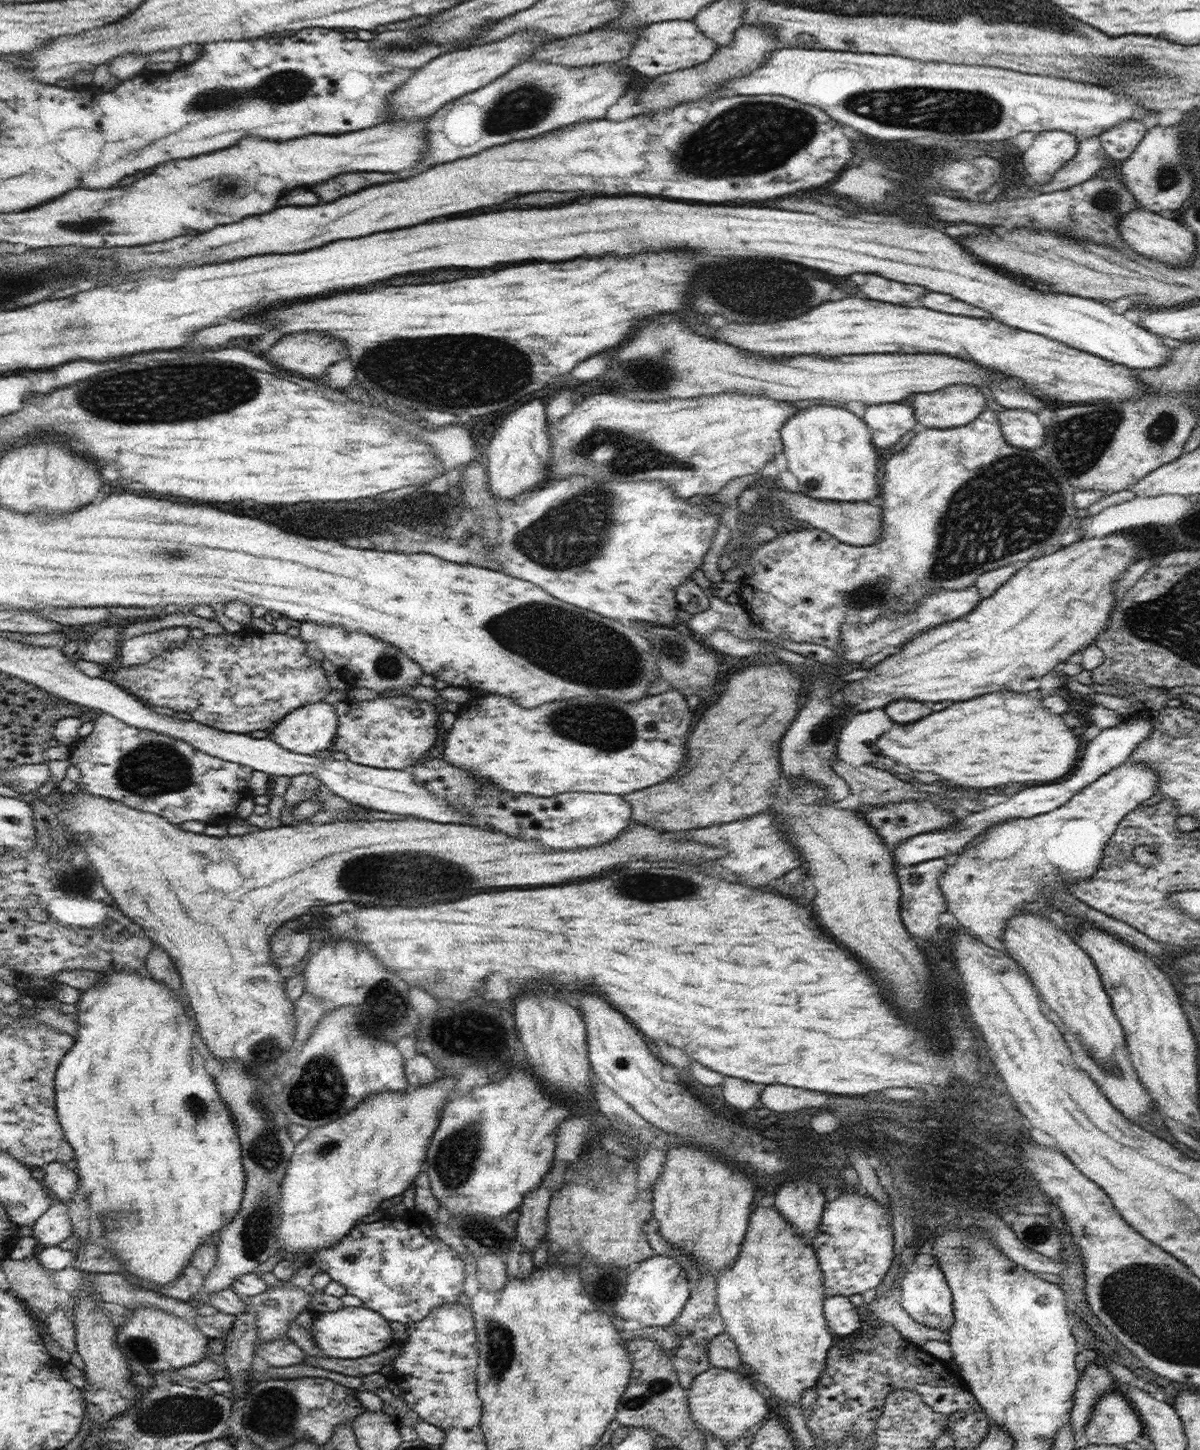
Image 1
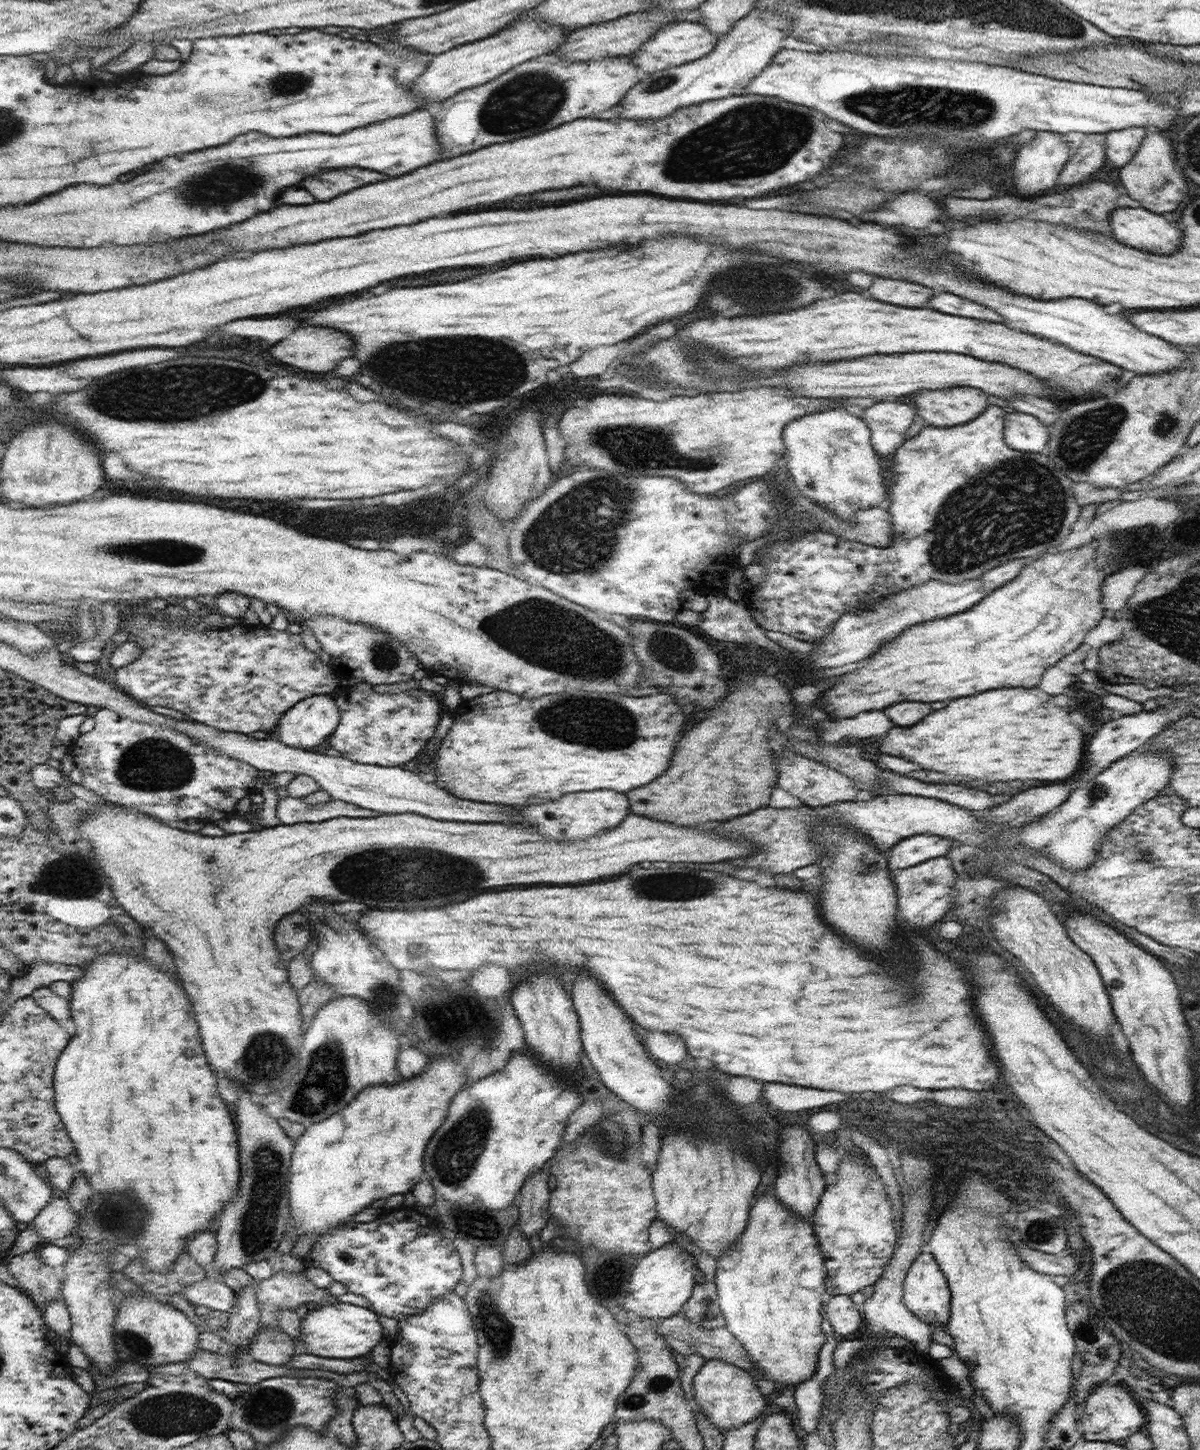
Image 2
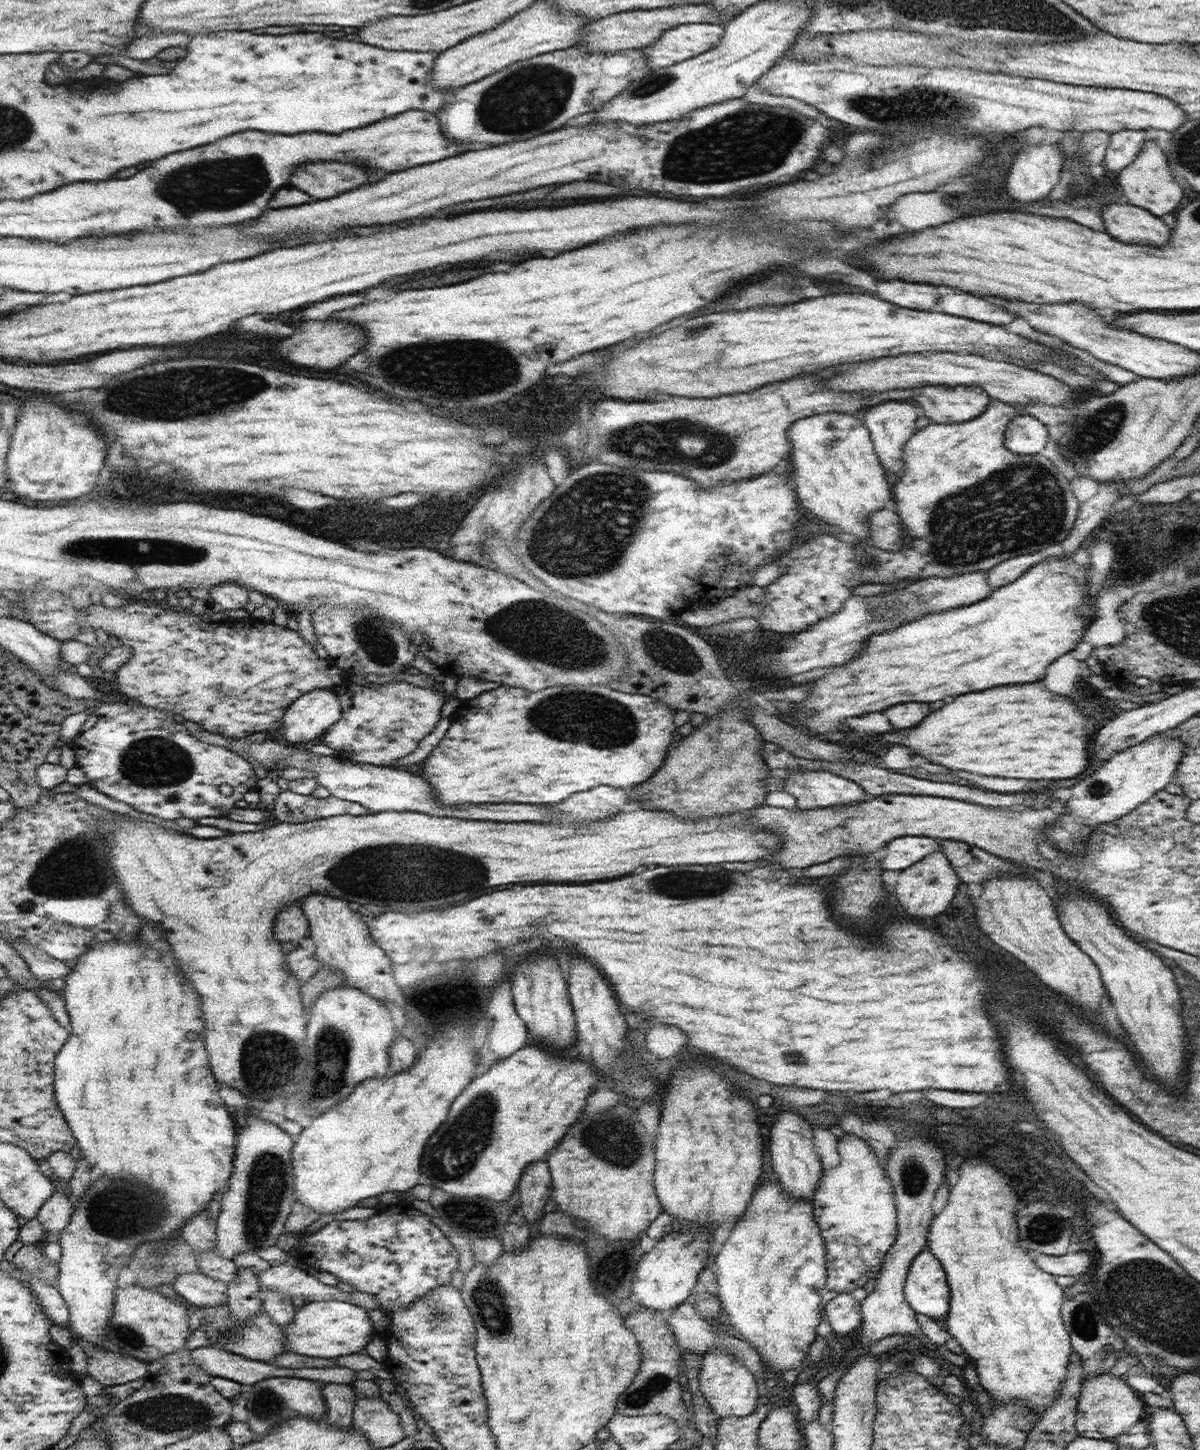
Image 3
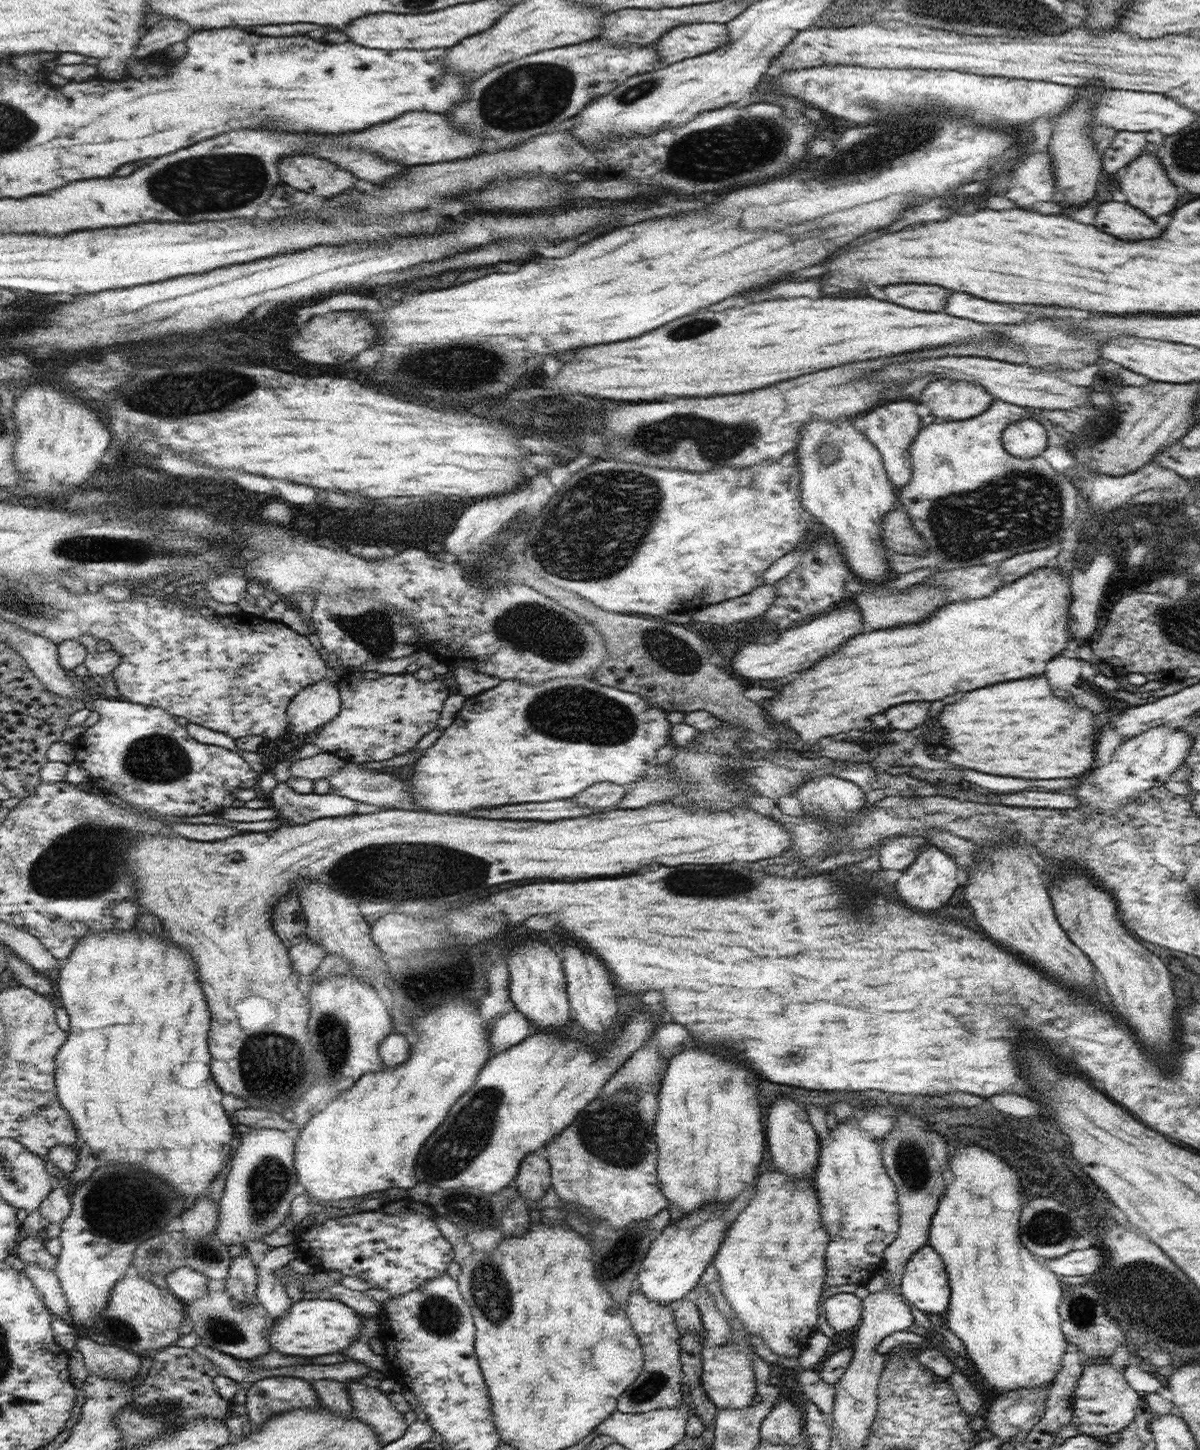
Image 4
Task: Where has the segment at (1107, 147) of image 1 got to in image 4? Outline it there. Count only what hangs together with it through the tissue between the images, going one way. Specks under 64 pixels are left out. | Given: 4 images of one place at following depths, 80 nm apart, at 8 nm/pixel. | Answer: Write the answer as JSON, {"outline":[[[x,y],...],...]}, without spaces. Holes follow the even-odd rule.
{"outline":[[[1118,131],[1114,142],[1102,155],[1103,169],[1110,174],[1118,174],[1136,160],[1150,146],[1146,133]]]}

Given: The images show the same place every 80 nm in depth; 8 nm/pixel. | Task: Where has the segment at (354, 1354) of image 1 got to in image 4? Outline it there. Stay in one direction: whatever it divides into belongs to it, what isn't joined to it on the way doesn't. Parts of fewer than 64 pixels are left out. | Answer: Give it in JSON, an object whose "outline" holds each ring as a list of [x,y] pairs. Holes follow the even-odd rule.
{"outline":[[[305,1296],[293,1302],[289,1313],[282,1319],[274,1320],[274,1327],[267,1337],[274,1350],[282,1354],[303,1357],[324,1356],[324,1354],[340,1353],[359,1340],[364,1316],[356,1309],[336,1299]]]}

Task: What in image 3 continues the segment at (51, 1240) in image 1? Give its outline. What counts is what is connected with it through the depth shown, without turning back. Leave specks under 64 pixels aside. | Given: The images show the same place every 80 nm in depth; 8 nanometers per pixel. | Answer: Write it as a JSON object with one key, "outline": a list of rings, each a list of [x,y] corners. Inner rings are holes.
{"outline":[[[55,1190],[46,1202],[40,1207],[37,1219],[43,1224],[46,1233],[60,1234],[69,1223],[75,1211],[75,1205],[61,1190]]]}

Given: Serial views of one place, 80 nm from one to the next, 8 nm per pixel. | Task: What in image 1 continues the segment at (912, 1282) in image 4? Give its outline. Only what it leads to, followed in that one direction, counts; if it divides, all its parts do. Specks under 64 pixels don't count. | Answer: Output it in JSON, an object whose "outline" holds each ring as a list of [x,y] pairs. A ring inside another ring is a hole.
{"outline":[[[917,1252],[901,1282],[900,1304],[918,1324],[948,1332],[954,1323],[953,1298],[939,1262],[930,1254]]]}

